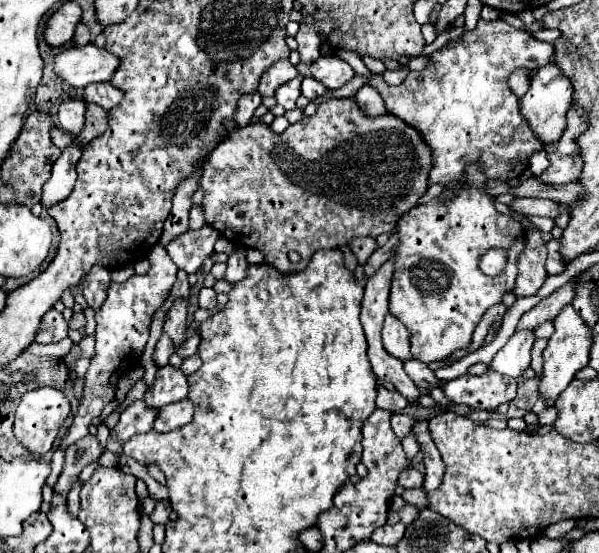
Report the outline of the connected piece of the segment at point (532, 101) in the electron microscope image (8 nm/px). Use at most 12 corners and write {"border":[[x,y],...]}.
{"border":[[555,62],[539,68],[521,114],[539,140],[559,140],[573,84]]}

